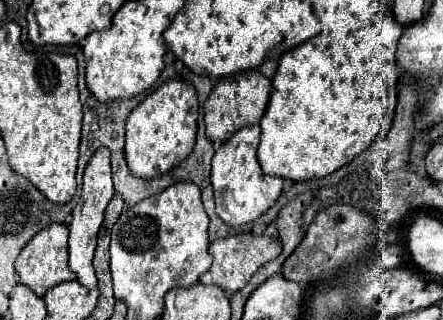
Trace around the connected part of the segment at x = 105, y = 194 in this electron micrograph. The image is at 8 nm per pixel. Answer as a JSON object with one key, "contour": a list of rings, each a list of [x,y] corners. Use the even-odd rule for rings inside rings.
{"contour":[[[99,148],[93,158],[89,160],[83,176],[83,192],[79,198],[79,204],[75,206],[71,214],[71,224],[69,224],[69,268],[77,274],[77,280],[85,288],[97,288],[97,278],[93,270],[93,252],[97,244],[97,234],[103,224],[103,212],[107,204],[113,198],[113,182],[111,182],[111,166],[109,166],[109,150]]]}

